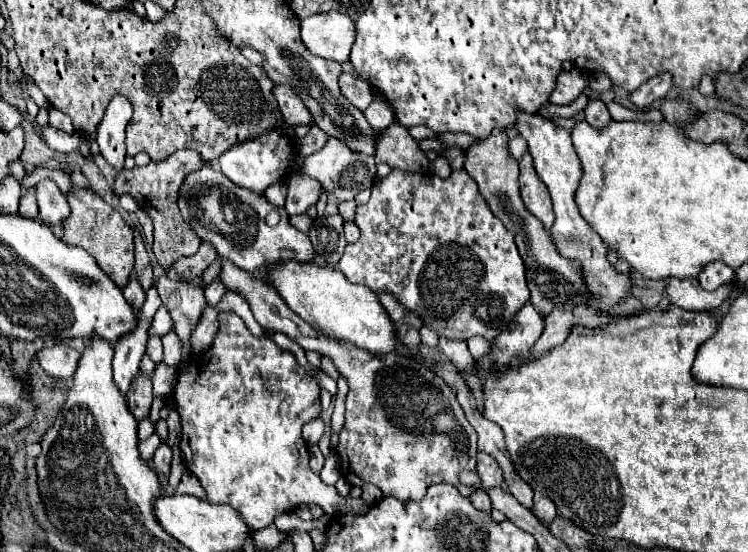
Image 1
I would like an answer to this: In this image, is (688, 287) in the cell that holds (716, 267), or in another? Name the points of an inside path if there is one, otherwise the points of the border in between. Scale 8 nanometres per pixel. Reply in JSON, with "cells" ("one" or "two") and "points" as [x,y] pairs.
{"cells":"two","points":[[698,278],[699,284],[705,290],[708,291],[715,291],[722,285],[735,283]]}

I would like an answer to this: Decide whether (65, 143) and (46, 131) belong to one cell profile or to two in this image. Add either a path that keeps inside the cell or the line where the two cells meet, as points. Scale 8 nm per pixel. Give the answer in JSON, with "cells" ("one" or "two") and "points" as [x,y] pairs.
{"cells":"one","points":[[56,141]]}

